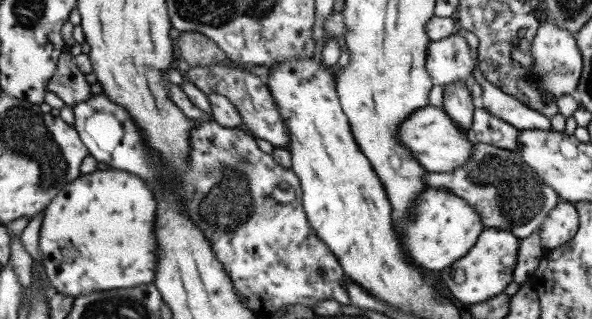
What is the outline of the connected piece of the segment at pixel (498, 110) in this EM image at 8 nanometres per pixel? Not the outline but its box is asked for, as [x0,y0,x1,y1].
[470,63,551,130]

